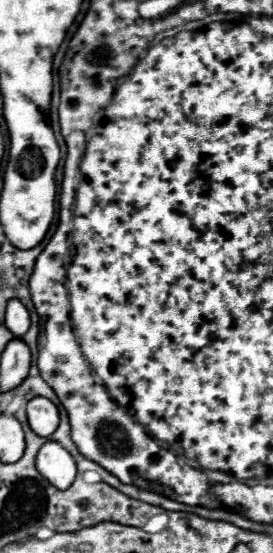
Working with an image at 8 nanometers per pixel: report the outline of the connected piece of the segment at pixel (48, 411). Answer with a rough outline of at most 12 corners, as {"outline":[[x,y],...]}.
{"outline":[[46,397],[28,401],[28,423],[36,435],[50,437],[58,409]]}

